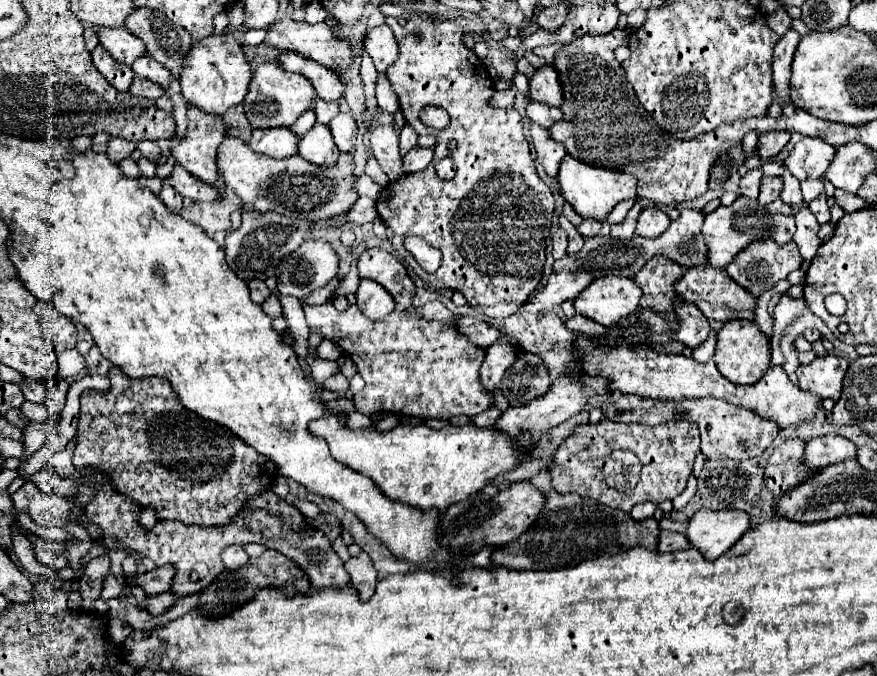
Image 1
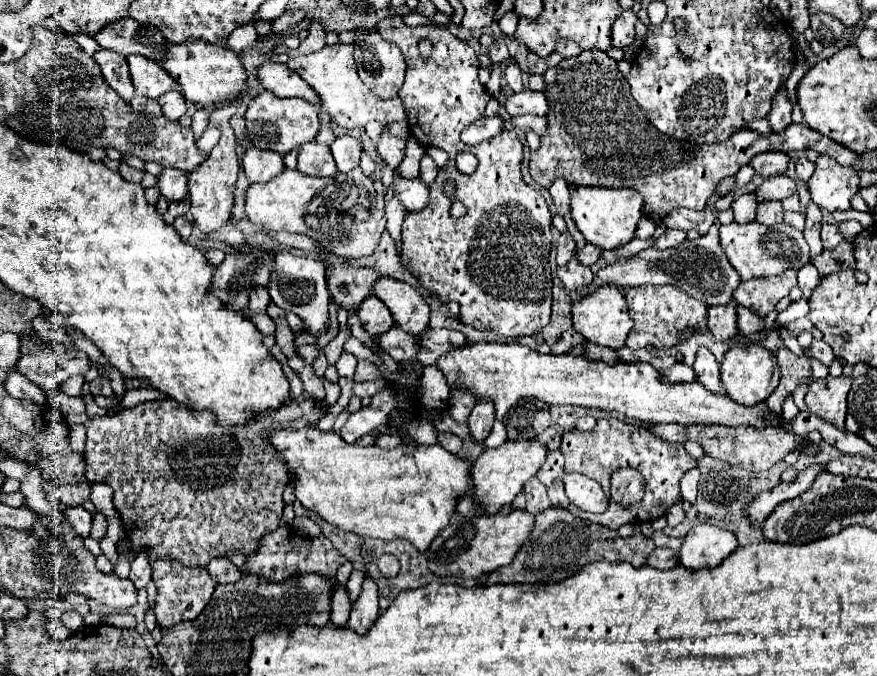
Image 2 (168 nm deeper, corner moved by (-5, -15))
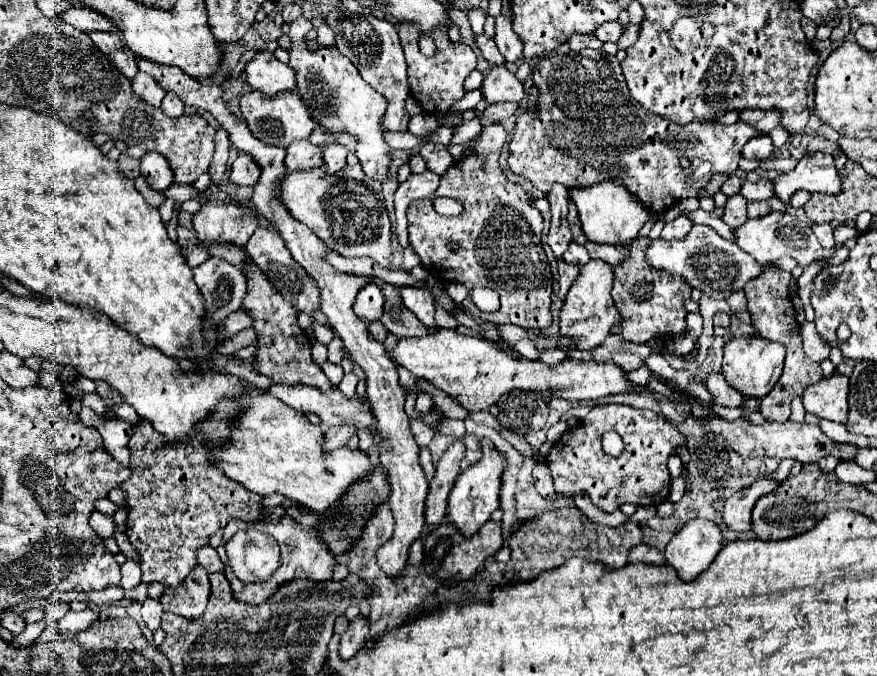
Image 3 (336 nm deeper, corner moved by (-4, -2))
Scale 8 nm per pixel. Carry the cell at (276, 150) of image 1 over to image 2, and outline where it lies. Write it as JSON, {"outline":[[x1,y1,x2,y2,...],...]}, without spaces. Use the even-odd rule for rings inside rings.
{"outline":[[247,149,243,155,243,169,249,183,267,183,283,171,283,157,271,151]]}

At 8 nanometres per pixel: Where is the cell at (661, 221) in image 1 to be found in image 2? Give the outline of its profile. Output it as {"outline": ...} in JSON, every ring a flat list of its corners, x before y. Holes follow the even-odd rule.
{"outline":[[667,229,661,237,655,239,657,249,669,249,669,247,679,247,687,239,687,233,683,229]]}

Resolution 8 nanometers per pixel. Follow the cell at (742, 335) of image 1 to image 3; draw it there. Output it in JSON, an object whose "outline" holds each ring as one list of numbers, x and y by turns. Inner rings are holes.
{"outline":[[740,336,740,338,732,338,726,342,724,346,724,362,722,362,722,374,726,378,726,382,736,388,740,394,744,396,756,396,756,398,764,398,772,386,778,382,780,374,782,374,782,366,784,366,784,346,778,342,770,342,766,338,760,336]]}

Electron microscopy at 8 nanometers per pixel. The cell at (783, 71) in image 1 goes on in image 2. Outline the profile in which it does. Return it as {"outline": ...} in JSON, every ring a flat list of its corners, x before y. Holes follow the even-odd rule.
{"outline":[[781,89,781,91,775,95,771,113,769,113,769,117,767,117,771,131,777,131,777,133,779,133,779,131,783,131,783,129,791,123,791,109,793,109,793,103,789,101,787,91]]}

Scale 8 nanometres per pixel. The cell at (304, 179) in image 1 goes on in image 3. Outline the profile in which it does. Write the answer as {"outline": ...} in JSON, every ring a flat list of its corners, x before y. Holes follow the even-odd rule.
{"outline":[[324,166,316,170,286,172,278,186,280,202,292,218,306,224,320,240,342,256,370,256,382,268,390,264,390,218,382,200,380,182,362,174,362,178,338,178]]}

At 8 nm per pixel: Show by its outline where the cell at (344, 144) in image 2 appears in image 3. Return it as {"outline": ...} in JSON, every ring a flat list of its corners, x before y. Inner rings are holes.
{"outline":[[330,144,328,148,324,148,324,164,328,166,330,174,336,174,346,166,346,154,348,148,342,144]]}

